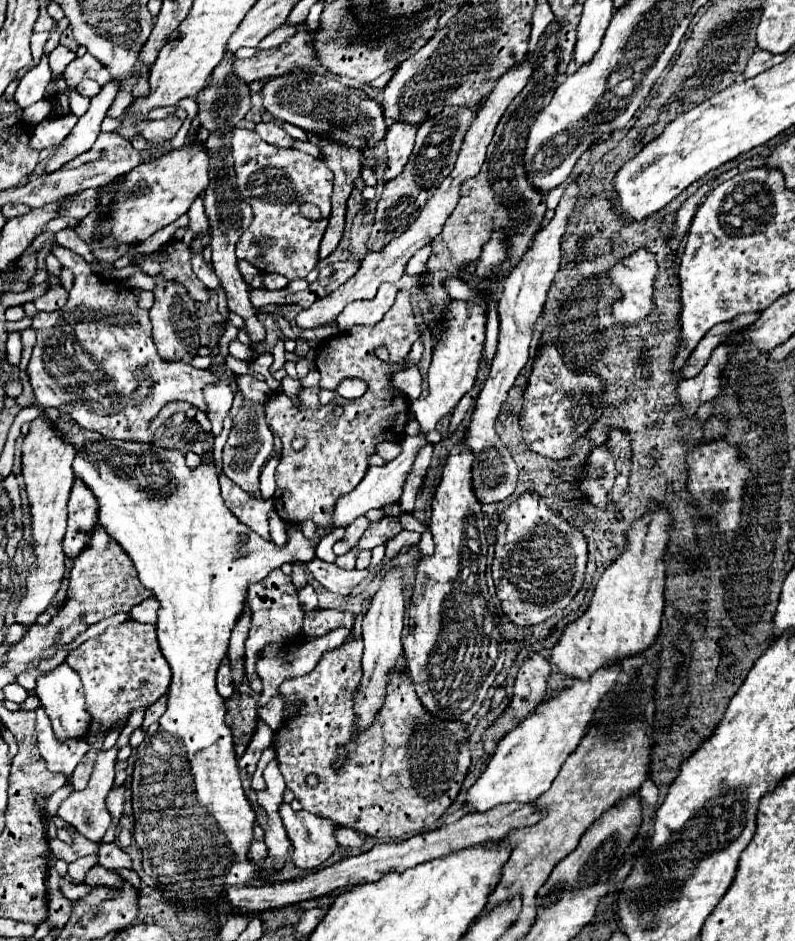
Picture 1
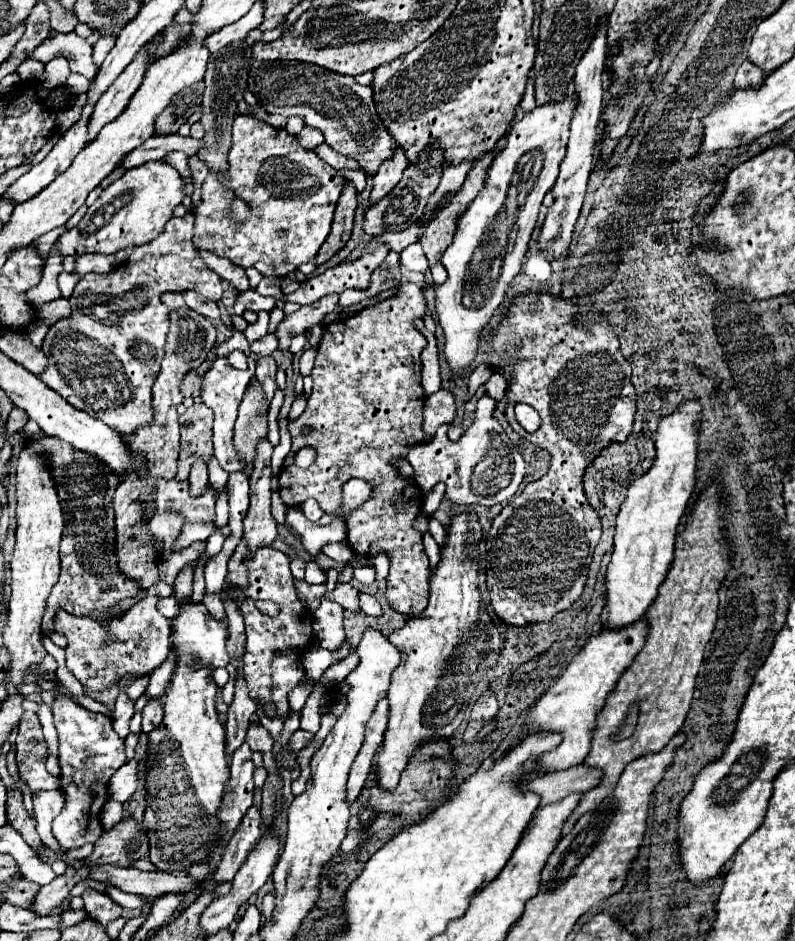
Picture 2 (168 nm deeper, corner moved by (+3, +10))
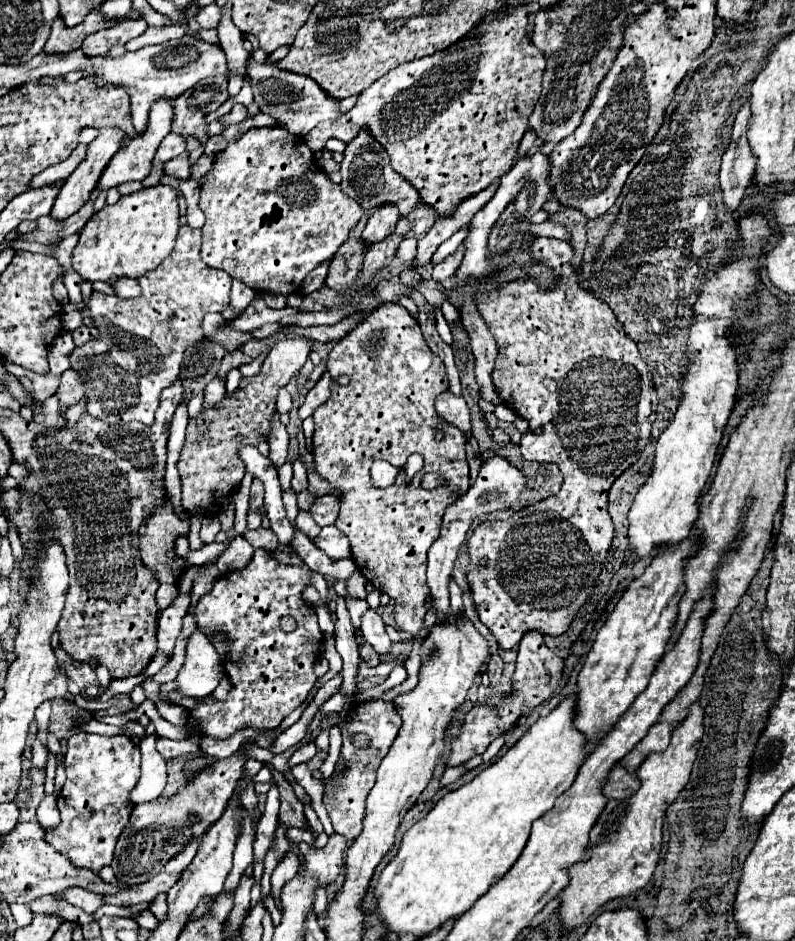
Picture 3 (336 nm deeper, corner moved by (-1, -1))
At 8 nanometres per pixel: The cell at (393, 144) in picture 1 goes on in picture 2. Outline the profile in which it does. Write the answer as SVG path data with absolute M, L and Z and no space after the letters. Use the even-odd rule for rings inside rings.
M400 147L394 149L392 159L384 161L378 169L378 173L374 175L374 185L372 185L372 193L370 193L370 203L376 203L378 199L382 199L384 195L388 195L392 191L392 187L396 187L396 183L402 179L402 171L406 169L408 159L404 155L404 151L400 151Z

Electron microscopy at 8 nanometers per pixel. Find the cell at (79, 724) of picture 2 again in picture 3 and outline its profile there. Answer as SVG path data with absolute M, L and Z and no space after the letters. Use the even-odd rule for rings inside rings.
M78 732L70 736L64 756L66 784L58 798L60 824L46 830L44 840L54 846L56 852L68 856L72 866L88 868L98 874L104 866L110 866L112 852L118 836L134 810L130 800L132 786L140 776L140 750L128 736L98 736Z

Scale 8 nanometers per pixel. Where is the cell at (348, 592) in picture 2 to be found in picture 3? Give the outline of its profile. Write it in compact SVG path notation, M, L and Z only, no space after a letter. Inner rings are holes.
M368 610L368 612L362 616L362 636L372 644L372 648L374 648L380 656L388 654L390 648L392 648L392 640L390 640L388 634L386 634L386 628L384 628L382 618L380 618L376 612L372 612L372 610Z

